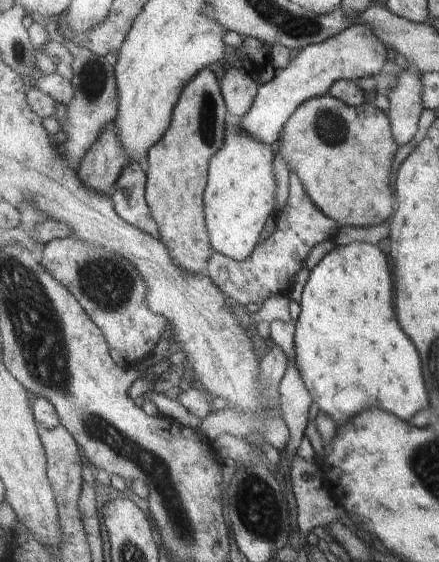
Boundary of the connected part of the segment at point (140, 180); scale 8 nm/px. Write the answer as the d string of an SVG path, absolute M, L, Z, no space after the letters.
M130 160L115 183L111 197L119 217L161 241L159 226L153 219L146 200L147 182L148 175L137 160Z

